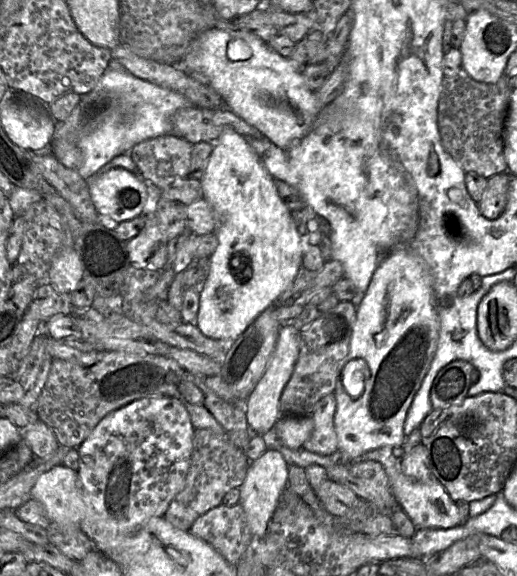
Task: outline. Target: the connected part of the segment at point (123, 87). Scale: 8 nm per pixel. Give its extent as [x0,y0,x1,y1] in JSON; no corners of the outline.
[76,59,190,180]

